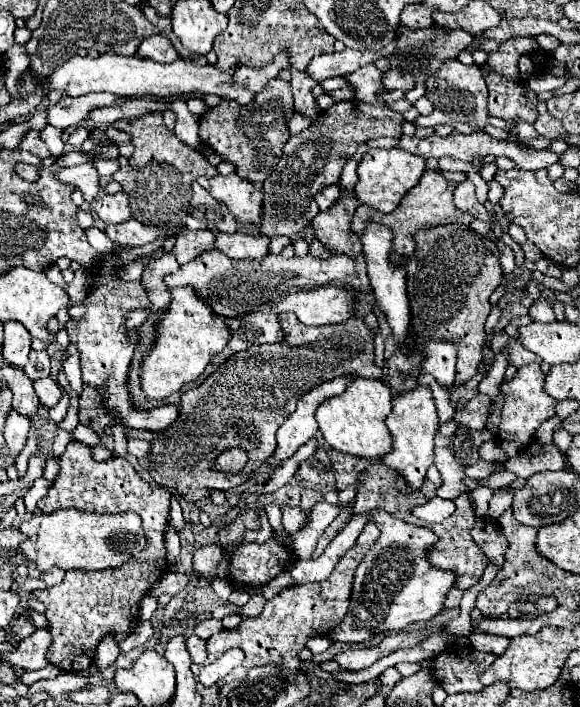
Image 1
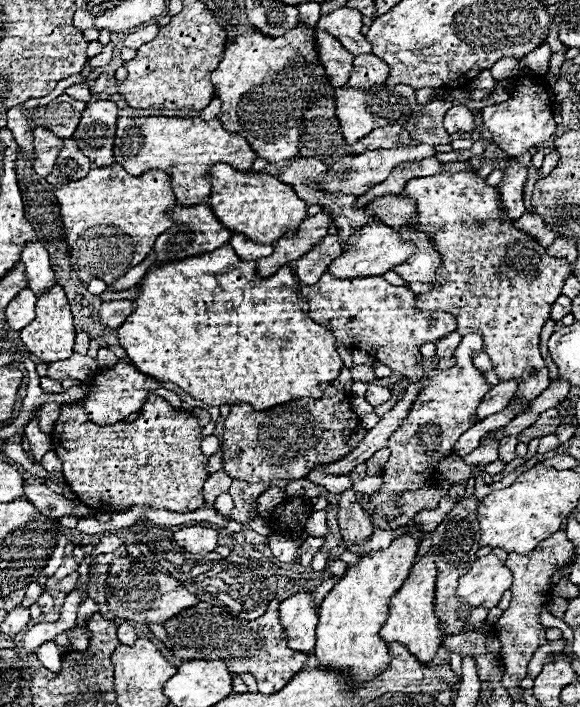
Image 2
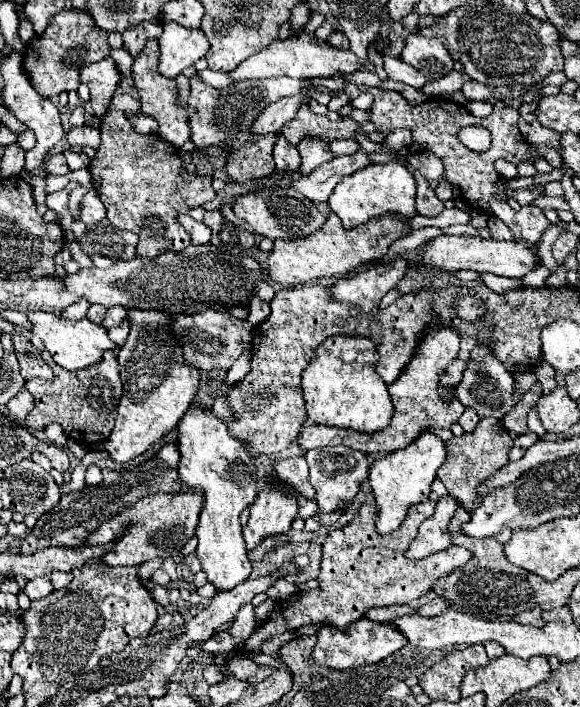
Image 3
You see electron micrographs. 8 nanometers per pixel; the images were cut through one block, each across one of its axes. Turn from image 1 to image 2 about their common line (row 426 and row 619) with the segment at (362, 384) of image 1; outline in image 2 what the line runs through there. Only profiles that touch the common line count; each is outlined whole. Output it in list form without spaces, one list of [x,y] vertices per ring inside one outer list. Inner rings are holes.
[[[410,522],[410,532],[394,538],[388,548],[374,550],[360,556],[358,564],[348,566],[346,574],[334,584],[334,588],[324,598],[320,610],[322,618],[316,628],[314,656],[324,666],[334,666],[346,674],[352,674],[358,682],[366,682],[380,674],[390,660],[386,642],[380,640],[378,632],[388,620],[390,600],[400,590],[408,578],[410,568],[416,562],[416,552],[422,542],[422,532]]]

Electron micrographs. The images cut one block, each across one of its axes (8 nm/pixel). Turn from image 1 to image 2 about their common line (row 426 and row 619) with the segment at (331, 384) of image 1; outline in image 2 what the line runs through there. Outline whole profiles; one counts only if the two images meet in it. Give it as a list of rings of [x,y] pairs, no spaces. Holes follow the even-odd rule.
[[[302,592],[280,602],[280,622],[284,628],[284,638],[290,648],[300,652],[314,650],[318,614],[312,600],[314,594]]]

